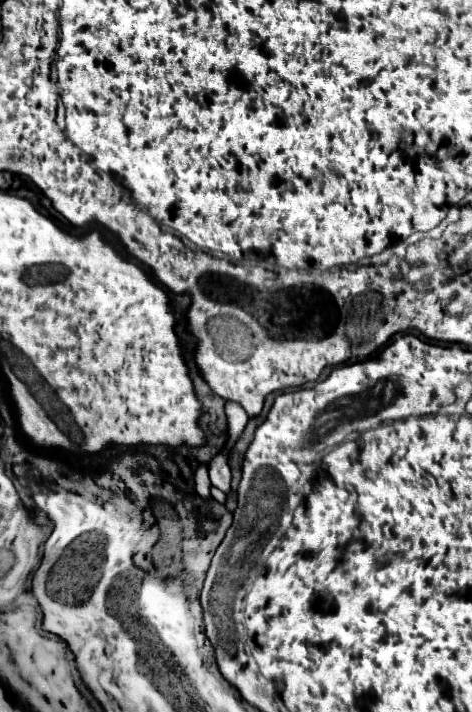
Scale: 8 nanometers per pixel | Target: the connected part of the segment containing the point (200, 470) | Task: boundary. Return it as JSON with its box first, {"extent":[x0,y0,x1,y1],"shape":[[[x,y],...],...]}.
{"extent":[193,463,211,499],"shape":[[[200,463],[193,473],[195,490],[198,495],[204,499],[210,499],[211,482],[208,475],[208,467]]]}

